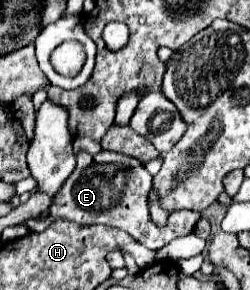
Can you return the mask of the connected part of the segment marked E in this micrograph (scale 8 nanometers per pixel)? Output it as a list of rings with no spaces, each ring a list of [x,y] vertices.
[[[83,150],[77,152],[77,166],[73,174],[65,180],[65,186],[61,186],[61,192],[53,198],[53,204],[49,208],[49,216],[45,220],[23,220],[21,224],[29,228],[29,232],[43,232],[53,220],[63,218],[77,224],[103,224],[113,226],[119,230],[125,230],[129,236],[133,236],[137,242],[145,244],[151,250],[159,250],[171,240],[191,234],[197,220],[201,218],[199,212],[191,210],[177,210],[169,214],[169,220],[165,226],[157,226],[149,216],[149,190],[151,190],[151,174],[145,170],[145,166],[135,160],[135,170],[131,174],[121,174],[121,188],[109,188],[107,182],[111,182],[115,176],[111,174],[93,174],[91,170],[97,164],[113,166],[115,158],[97,158],[93,154],[87,154]]]

